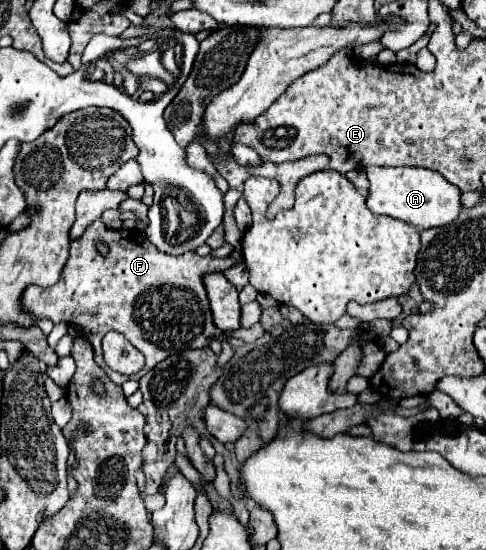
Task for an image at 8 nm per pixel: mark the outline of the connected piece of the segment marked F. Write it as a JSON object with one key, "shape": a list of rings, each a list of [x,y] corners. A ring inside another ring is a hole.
{"shape":[[[97,218],[95,222],[91,222],[87,226],[87,230],[83,232],[83,236],[79,236],[77,240],[71,242],[71,254],[69,260],[63,268],[63,274],[59,278],[59,282],[51,288],[39,288],[39,286],[29,286],[29,290],[25,290],[25,310],[29,310],[29,314],[33,314],[37,320],[39,318],[49,318],[55,324],[59,322],[67,322],[73,326],[81,326],[83,336],[89,338],[89,342],[95,348],[95,362],[105,370],[105,374],[115,382],[115,384],[123,384],[127,378],[119,372],[113,372],[109,366],[105,366],[103,360],[103,350],[101,350],[101,340],[109,330],[117,330],[121,332],[137,350],[143,352],[145,356],[145,366],[133,374],[131,378],[139,380],[143,374],[147,374],[155,364],[163,362],[165,358],[173,356],[173,354],[181,354],[185,350],[197,350],[197,348],[205,348],[209,346],[209,340],[219,340],[219,342],[229,342],[233,348],[243,346],[241,340],[237,338],[229,338],[225,332],[221,332],[215,324],[213,324],[213,316],[211,316],[211,308],[209,308],[209,300],[207,300],[207,292],[205,292],[205,284],[203,284],[203,276],[213,274],[213,272],[225,272],[227,268],[239,264],[237,260],[233,260],[231,256],[227,258],[213,258],[213,256],[199,256],[193,250],[191,252],[183,252],[179,256],[171,256],[165,252],[159,252],[143,232],[139,230],[105,230],[103,220]],[[103,240],[105,244],[109,244],[109,254],[101,256],[97,254],[97,242]]]}

